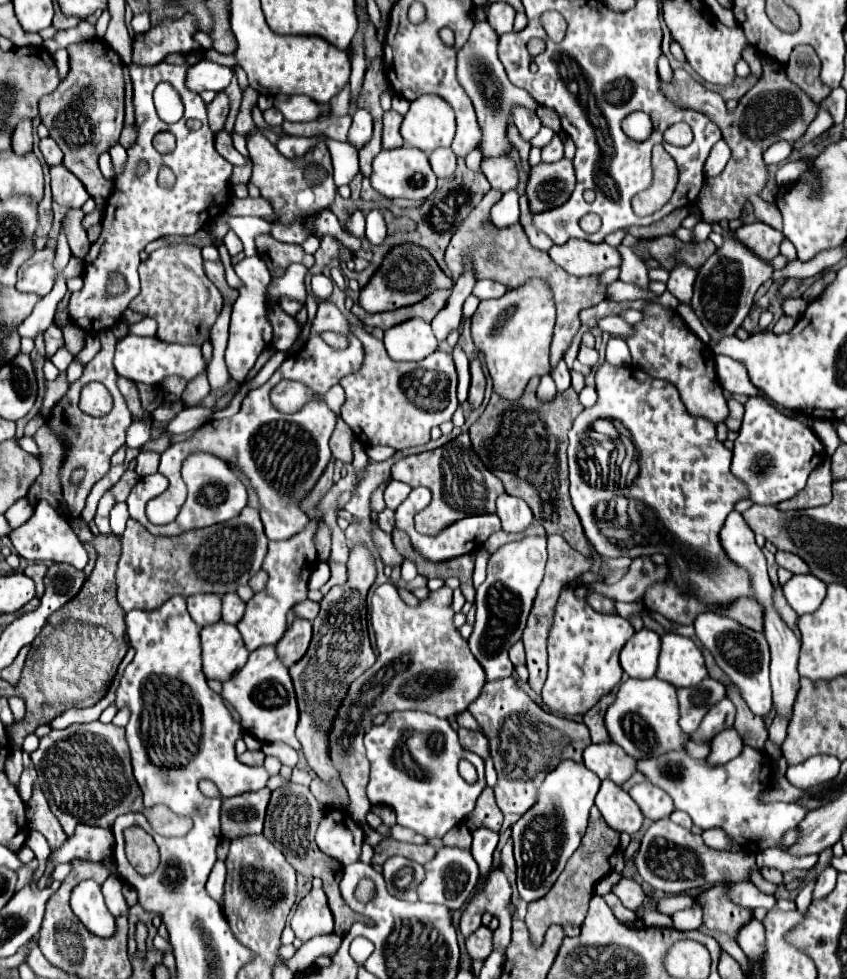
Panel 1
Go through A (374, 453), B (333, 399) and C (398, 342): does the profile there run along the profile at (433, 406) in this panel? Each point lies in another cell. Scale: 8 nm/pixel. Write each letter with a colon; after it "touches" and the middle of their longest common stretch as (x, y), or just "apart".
A: touches (381, 445)
B: touches (344, 397)
C: touches (405, 361)

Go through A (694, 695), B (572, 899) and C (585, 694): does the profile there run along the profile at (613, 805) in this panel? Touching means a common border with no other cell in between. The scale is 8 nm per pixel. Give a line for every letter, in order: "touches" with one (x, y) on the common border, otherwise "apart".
A: apart
B: touches (605, 820)
C: apart

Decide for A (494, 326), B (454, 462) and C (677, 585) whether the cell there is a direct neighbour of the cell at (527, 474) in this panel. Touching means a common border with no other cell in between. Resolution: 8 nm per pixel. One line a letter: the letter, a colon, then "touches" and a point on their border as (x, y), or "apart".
A: touches (521, 393)
B: touches (484, 464)
C: touches (568, 478)

